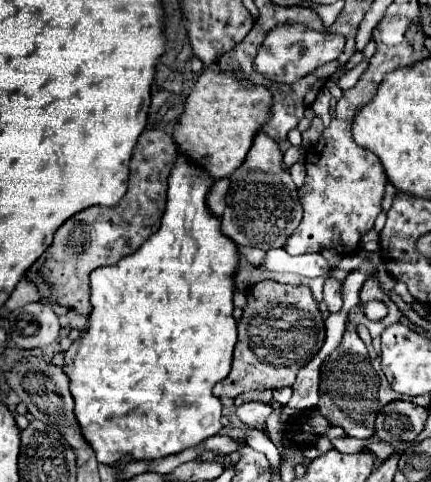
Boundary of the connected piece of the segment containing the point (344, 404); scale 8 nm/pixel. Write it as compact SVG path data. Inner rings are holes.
M369 280L359 294L359 304L355 308L349 310L349 326L343 334L341 346L323 362L321 366L321 384L319 384L319 404L317 408L321 410L321 414L325 414L325 418L329 418L329 422L333 422L333 426L341 426L349 436L353 438L361 438L361 440L371 440L375 436L375 416L377 412L387 406L389 402L397 400L397 392L393 392L393 388L389 386L383 370L381 370L381 334L387 326L401 322L403 312L395 306L395 302L391 302L383 290L379 288L377 280ZM373 300L381 300L387 306L387 316L381 320L369 320L363 312L363 306L367 302ZM357 326L365 326L371 334L371 346L367 346L359 334L357 334Z

